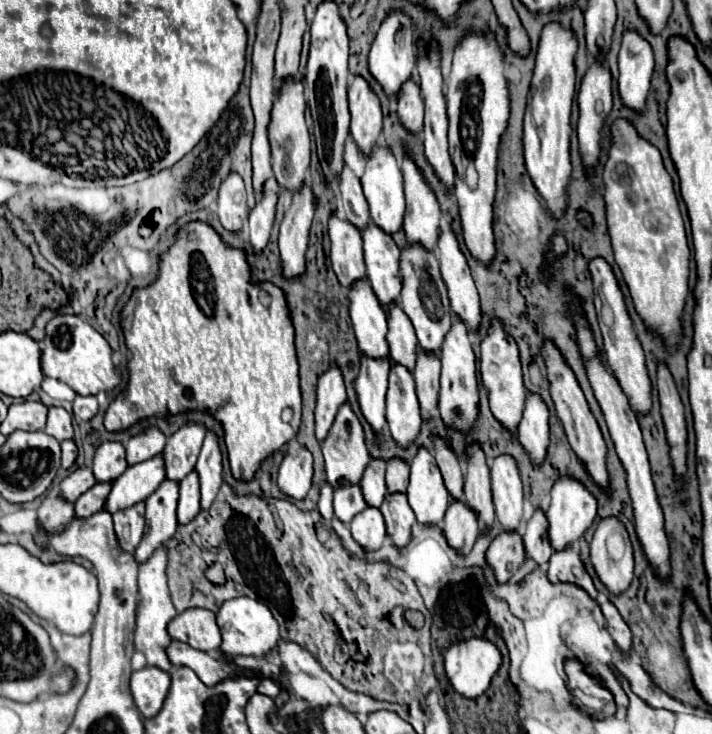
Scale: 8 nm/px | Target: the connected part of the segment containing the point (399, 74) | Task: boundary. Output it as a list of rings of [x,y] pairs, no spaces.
[[[392,10],[378,34],[376,34],[376,40],[372,44],[372,50],[370,50],[370,72],[372,76],[380,82],[380,86],[384,88],[386,94],[398,94],[400,86],[410,78],[412,74],[412,68],[416,64],[416,56],[414,56],[414,28],[412,28],[412,20],[410,16],[406,16],[402,10]]]

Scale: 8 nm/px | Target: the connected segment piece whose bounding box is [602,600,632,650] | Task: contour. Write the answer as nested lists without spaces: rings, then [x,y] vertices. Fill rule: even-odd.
[[[608,600],[602,604],[602,612],[606,616],[606,628],[610,632],[610,636],[614,638],[614,642],[620,646],[620,650],[632,650],[632,632],[628,628],[628,624],[624,622],[624,618],[620,616],[618,608]]]

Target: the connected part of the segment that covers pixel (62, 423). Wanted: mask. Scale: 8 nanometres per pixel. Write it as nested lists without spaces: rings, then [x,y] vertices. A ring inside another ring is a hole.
[[[48,408],[48,420],[46,420],[44,432],[54,436],[58,442],[74,438],[72,416],[64,408]]]

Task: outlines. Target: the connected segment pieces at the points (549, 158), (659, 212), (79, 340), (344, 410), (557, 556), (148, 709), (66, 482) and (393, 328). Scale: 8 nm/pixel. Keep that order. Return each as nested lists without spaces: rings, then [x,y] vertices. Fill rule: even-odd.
[[[550,22],[542,28],[536,52],[536,66],[524,118],[524,156],[528,174],[536,182],[540,196],[560,214],[568,204],[566,186],[570,180],[570,108],[574,100],[574,58],[578,50],[576,32],[560,22]]]
[[[616,118],[610,136],[612,142],[602,178],[614,258],[644,324],[656,330],[668,344],[668,334],[680,326],[680,314],[688,294],[690,260],[674,182],[664,168],[660,150],[638,134],[632,120]]]
[[[58,314],[46,324],[44,332],[46,332],[44,340],[40,342],[40,350],[42,350],[40,362],[44,376],[68,384],[80,396],[98,394],[100,390],[112,390],[114,386],[118,386],[120,376],[114,370],[112,350],[108,342],[80,316]]]
[[[344,402],[338,408],[334,424],[322,442],[322,454],[326,460],[326,478],[334,488],[340,478],[352,478],[352,482],[360,482],[364,466],[370,462],[370,454],[368,454],[366,440],[364,440],[364,428],[362,428],[358,416],[352,412],[348,402]]]
[[[568,544],[564,550],[556,550],[550,558],[550,568],[548,568],[548,578],[552,582],[576,582],[578,586],[584,586],[592,598],[596,598],[596,588],[592,584],[590,574],[586,572],[578,546]]]
[[[154,666],[134,670],[130,678],[130,690],[140,714],[144,718],[152,718],[152,714],[160,710],[164,694],[168,694],[168,674]]]
[[[82,466],[62,480],[60,494],[64,494],[64,498],[72,498],[72,502],[74,502],[76,498],[80,498],[80,494],[84,494],[94,484],[96,484],[96,478],[92,474],[92,468]]]
[[[392,302],[388,306],[388,334],[386,334],[388,346],[390,346],[390,356],[396,362],[404,362],[408,370],[416,364],[416,350],[418,350],[418,340],[414,326],[410,318],[404,314],[404,310]]]

